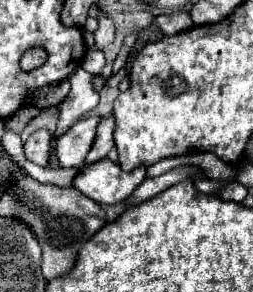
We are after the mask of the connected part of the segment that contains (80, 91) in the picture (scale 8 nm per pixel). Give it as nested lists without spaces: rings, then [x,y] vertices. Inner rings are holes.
[[[78,69],[70,77],[72,89],[70,89],[68,97],[60,105],[58,127],[56,127],[56,133],[52,137],[52,145],[58,143],[58,137],[62,133],[66,133],[66,129],[70,129],[70,125],[74,125],[80,117],[84,117],[88,111],[92,111],[98,105],[100,97],[92,89],[92,79],[94,79],[94,75],[86,73],[84,69]]]

